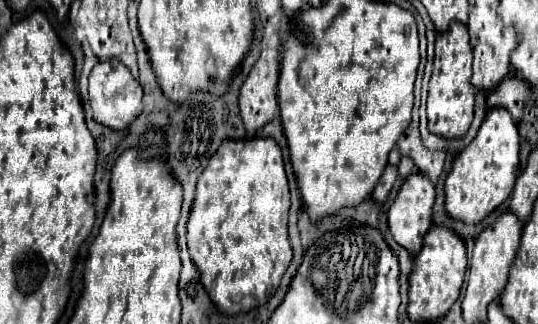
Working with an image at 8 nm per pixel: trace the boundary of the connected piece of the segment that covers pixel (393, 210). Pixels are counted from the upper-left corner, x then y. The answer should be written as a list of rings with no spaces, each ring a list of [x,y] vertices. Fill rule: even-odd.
[[[410,175],[388,211],[392,237],[412,255],[422,249],[424,235],[432,225],[432,205],[434,185],[422,175]]]

